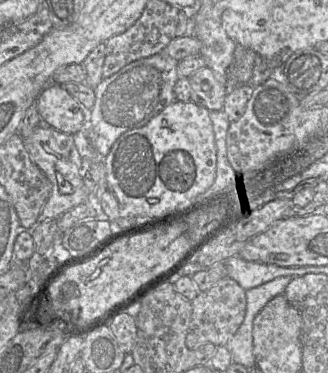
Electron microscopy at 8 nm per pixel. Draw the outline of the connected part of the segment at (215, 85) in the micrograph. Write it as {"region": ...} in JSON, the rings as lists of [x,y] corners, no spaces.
{"region":[[[202,67],[192,73],[189,82],[192,102],[206,107],[209,111],[223,110],[229,89],[209,67]]]}

